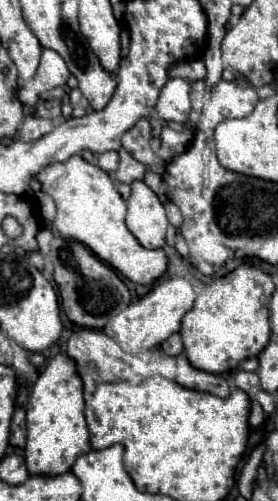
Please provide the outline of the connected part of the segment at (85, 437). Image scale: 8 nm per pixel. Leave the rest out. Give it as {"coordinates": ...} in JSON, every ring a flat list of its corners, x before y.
{"coordinates":[[55,355,43,369,33,385,27,403,27,445,25,445,25,465,31,475,61,475,69,473,73,461,81,453,89,453,89,431,85,423,85,403,83,403,83,383,77,375,75,363,65,355]]}

